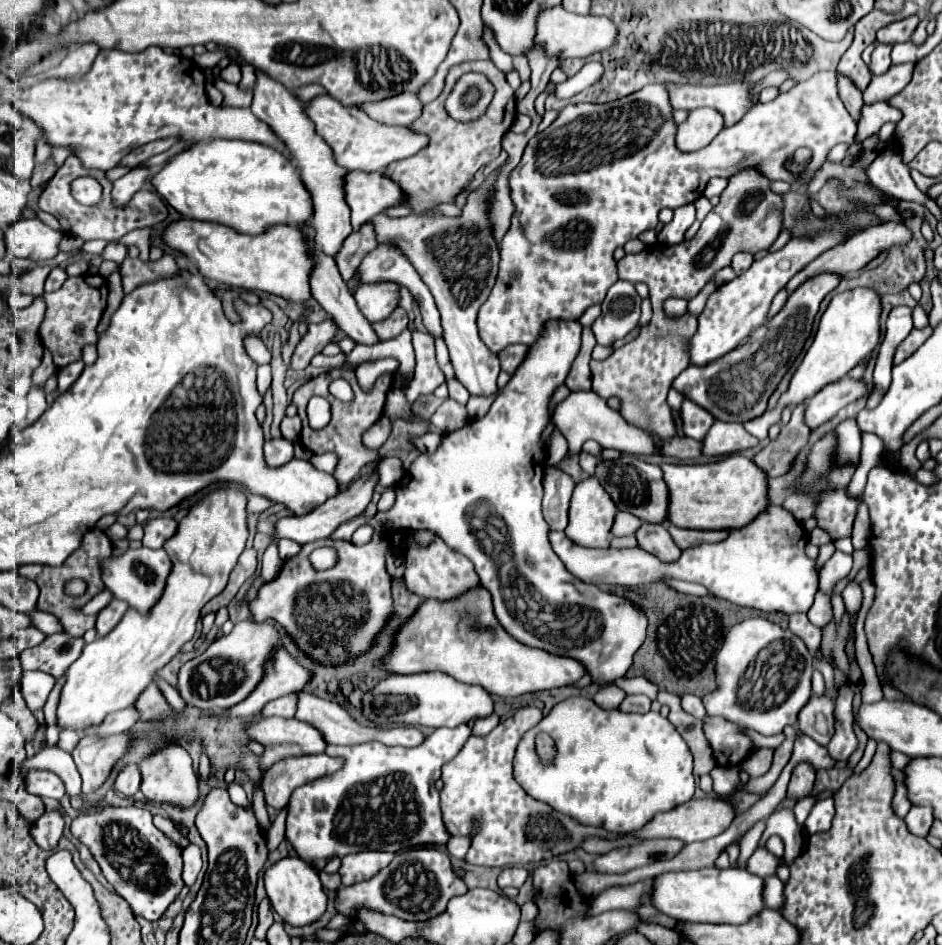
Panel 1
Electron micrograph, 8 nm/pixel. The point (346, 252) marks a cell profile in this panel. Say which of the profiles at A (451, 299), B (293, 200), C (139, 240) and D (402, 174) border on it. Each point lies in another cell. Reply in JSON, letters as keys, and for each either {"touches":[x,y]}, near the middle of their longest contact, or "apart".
{"A":{"touches":[374,231]},"B":"apart","C":"apart","D":"apart"}

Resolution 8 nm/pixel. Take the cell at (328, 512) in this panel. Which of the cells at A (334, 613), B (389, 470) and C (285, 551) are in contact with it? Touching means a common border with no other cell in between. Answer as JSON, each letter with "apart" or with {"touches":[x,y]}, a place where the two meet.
{"A":{"touches":[315,540]},"B":{"touches":[379,473]},"C":{"touches":[290,539]}}

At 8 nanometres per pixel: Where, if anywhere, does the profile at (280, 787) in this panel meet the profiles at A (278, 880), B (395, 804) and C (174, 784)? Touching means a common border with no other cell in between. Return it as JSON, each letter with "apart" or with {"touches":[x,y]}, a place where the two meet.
{"A":"apart","B":{"touches":[315,779]},"C":"apart"}

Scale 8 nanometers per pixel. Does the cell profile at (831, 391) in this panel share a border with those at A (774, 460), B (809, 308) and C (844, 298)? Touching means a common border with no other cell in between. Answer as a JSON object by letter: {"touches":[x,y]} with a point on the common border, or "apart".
{"A":{"touches":[803,418]},"B":"apart","C":{"touches":[826,385]}}

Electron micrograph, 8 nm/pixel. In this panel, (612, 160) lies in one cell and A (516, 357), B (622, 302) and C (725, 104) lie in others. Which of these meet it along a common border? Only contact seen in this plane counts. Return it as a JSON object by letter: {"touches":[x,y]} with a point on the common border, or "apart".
{"A":{"touches":[514,344]},"B":{"touches":[608,290]},"C":{"touches":[741,117]}}

